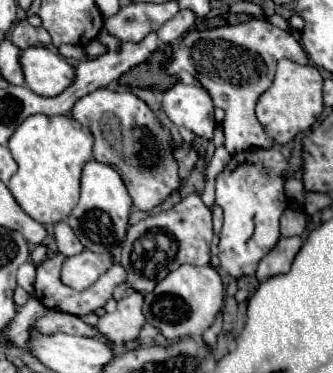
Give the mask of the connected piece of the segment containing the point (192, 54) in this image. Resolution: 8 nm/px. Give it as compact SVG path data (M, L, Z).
M251 18L235 26L187 32L185 38L179 42L177 50L173 52L173 58L165 64L165 70L171 76L177 76L181 70L189 72L211 94L213 104L225 110L225 150L229 154L235 154L251 146L275 146L275 140L265 134L261 122L255 116L255 104L259 96L273 84L275 68L281 58L297 64L309 64L307 54L291 32L277 28L267 20Z

